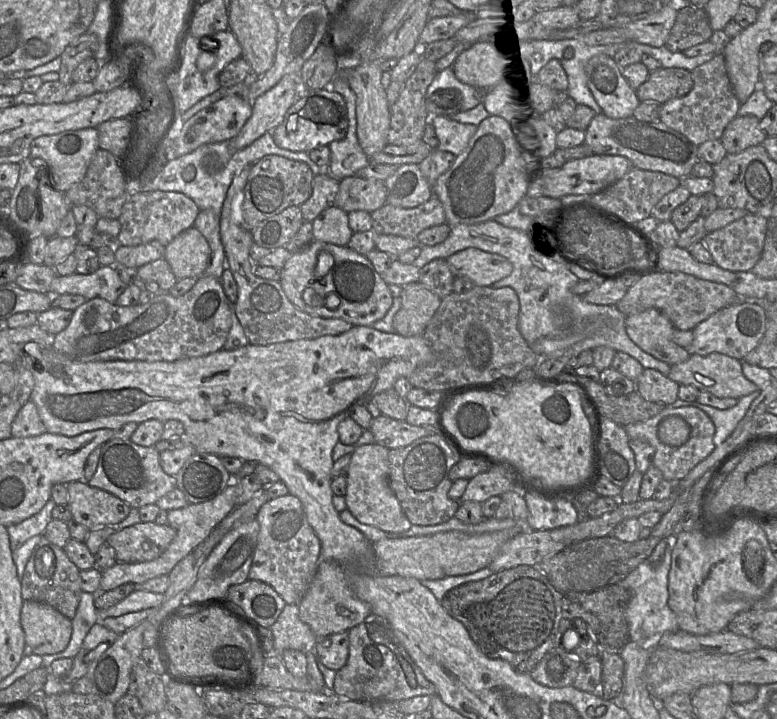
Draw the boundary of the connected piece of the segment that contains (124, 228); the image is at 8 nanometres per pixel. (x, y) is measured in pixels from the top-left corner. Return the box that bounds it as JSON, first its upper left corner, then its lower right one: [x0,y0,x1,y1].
[116,189,199,247]

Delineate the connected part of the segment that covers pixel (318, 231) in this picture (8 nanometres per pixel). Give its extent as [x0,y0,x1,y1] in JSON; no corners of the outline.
[313,204,353,246]

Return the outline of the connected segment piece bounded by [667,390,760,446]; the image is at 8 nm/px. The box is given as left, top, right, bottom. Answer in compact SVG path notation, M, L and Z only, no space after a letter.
M758 390L744 396L738 399L738 403L734 407L725 410L704 405L698 401L683 401L680 399L674 404L667 405L667 407L694 406L704 411L714 423L715 434L713 441L718 446L733 433L746 415L752 402L759 397L759 394L760 391Z

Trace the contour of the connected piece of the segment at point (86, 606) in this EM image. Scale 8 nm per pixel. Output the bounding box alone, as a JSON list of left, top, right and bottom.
[42,592,97,668]

